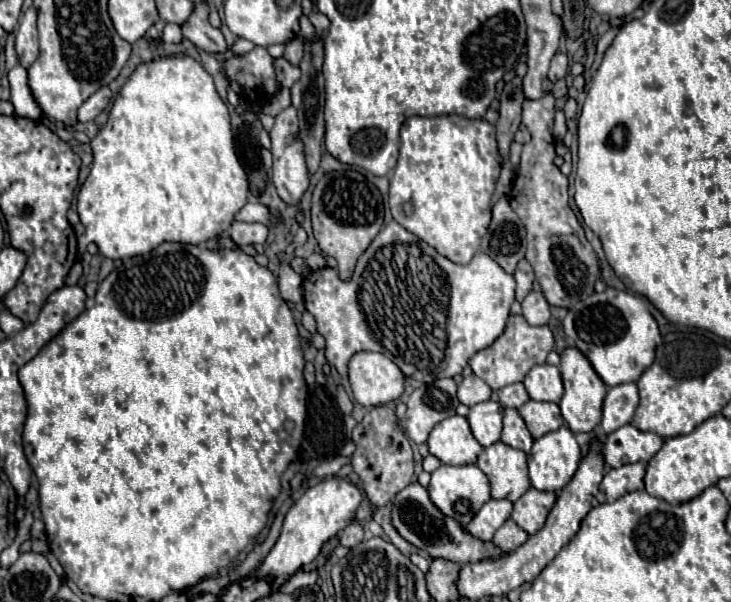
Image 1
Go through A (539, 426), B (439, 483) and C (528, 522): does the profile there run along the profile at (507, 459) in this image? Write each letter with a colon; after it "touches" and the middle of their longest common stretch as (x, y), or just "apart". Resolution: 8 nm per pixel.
A: apart
B: touches (486, 478)
C: touches (521, 494)

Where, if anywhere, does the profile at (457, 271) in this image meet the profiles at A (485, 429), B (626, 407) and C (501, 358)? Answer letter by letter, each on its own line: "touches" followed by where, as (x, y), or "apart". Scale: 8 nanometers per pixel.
A: apart
B: apart
C: touches (489, 344)

